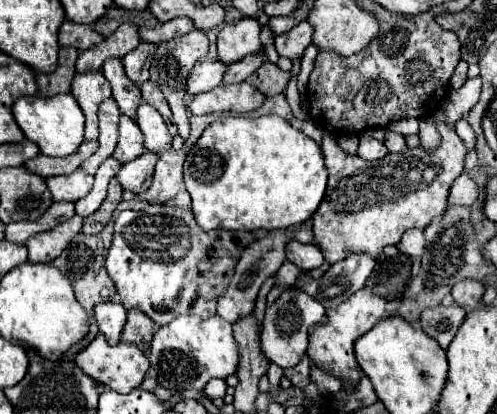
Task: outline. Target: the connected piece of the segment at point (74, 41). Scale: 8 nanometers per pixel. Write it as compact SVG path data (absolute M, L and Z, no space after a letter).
M65 20L59 28L59 44L61 46L73 46L77 50L87 50L87 48L99 44L101 40L103 40L103 36L87 24L75 24L75 22Z

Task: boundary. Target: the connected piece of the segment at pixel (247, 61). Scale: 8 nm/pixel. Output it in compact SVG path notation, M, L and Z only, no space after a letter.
M257 54L257 56L247 56L239 62L233 62L227 66L225 74L223 74L223 84L235 84L235 82L243 82L247 80L261 64L265 62L265 54Z

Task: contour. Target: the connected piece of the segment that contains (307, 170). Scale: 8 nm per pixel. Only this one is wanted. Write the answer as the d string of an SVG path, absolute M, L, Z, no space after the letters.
M219 116L217 120L211 122L211 126L205 128L205 132L197 140L197 144L187 154L183 174L185 174L185 186L187 186L187 190L191 194L191 200L193 200L195 220L203 230L213 230L213 228L225 228L225 230L279 230L279 228L299 226L299 224L313 218L315 210L319 208L319 204L325 196L325 188L327 188L327 168L323 164L323 154L321 154L319 144L313 142L309 136L305 136L301 130L295 130L287 120L283 120L279 116L259 116L259 118Z

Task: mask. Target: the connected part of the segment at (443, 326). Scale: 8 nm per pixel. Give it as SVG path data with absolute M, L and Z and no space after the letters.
M451 304L451 306L435 306L421 312L421 328L427 336L435 338L441 348L447 348L451 340L455 338L467 310L463 306Z

